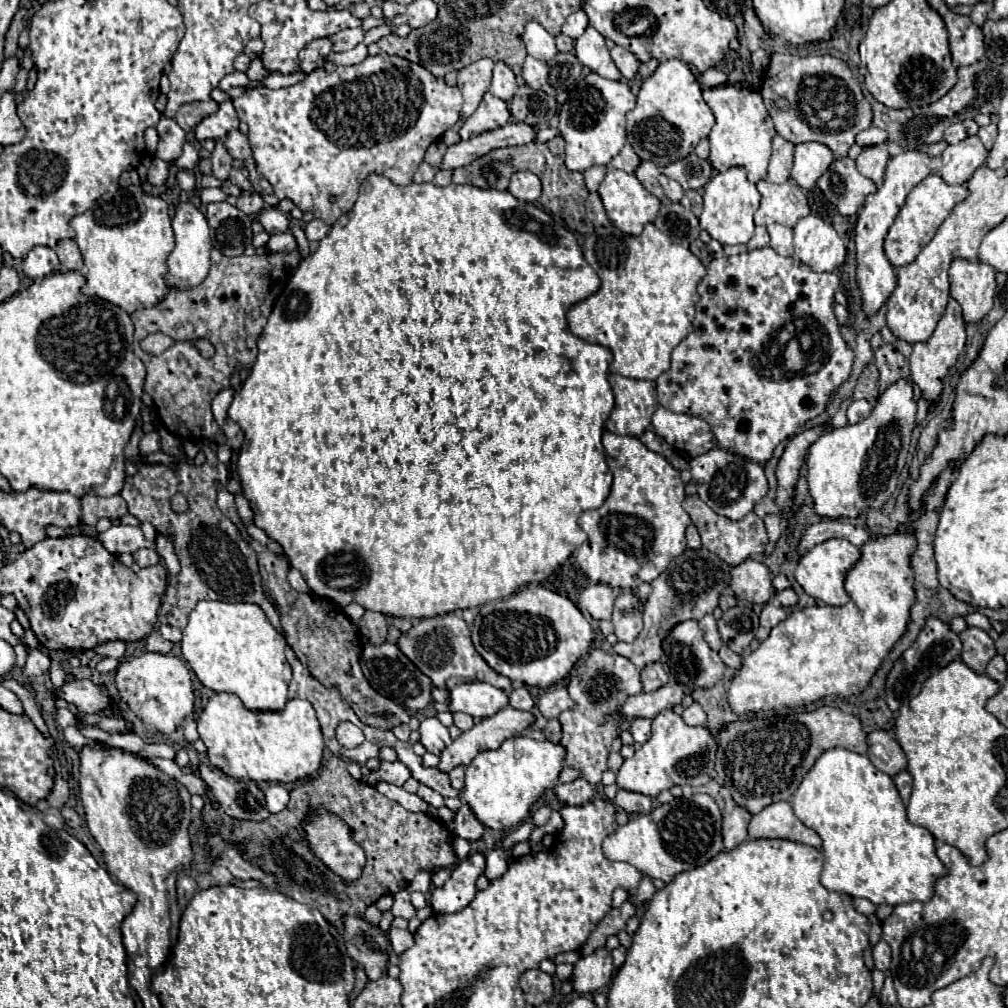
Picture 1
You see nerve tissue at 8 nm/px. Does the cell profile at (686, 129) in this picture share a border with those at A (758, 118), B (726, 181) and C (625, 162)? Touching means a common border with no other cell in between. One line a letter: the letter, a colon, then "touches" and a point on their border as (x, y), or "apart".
A: touches (710, 109)
B: apart
C: touches (634, 150)

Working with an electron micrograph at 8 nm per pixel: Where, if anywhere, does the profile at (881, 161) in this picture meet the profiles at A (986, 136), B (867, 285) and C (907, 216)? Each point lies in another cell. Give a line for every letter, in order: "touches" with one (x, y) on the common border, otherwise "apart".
A: apart
B: touches (884, 172)
C: apart

